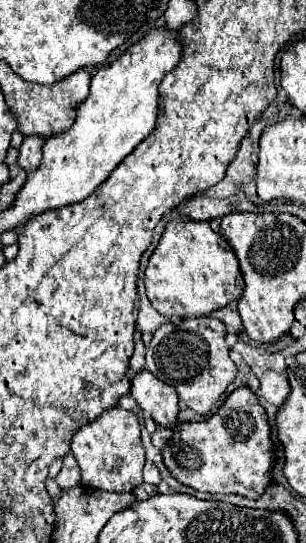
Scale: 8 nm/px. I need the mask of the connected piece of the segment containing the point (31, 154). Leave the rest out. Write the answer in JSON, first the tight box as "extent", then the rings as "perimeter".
{"extent":[18,136,42,172],"perimeter":[[[26,136],[18,152],[20,152],[18,166],[26,172],[34,172],[40,166],[40,158],[42,158],[42,138]]]}

